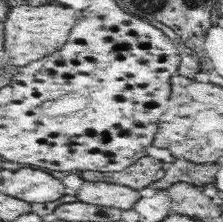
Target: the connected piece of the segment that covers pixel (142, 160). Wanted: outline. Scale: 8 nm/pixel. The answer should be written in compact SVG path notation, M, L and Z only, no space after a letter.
M144 155L121 171L80 171L79 175L85 181L106 181L107 183L117 183L139 190L147 187L149 183L157 179L157 173L161 171L162 162L152 156Z

